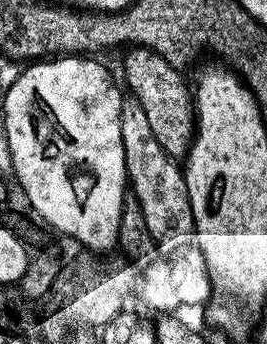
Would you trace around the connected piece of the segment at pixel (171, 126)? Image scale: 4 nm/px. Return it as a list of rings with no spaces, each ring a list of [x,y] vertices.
[[[138,45],[130,48],[123,55],[123,75],[131,86],[130,94],[145,109],[145,117],[157,137],[157,145],[165,149],[172,159],[179,161],[186,156],[191,140],[195,134],[195,104],[189,87],[183,84],[184,72],[178,67],[169,65],[165,57],[155,51]]]

